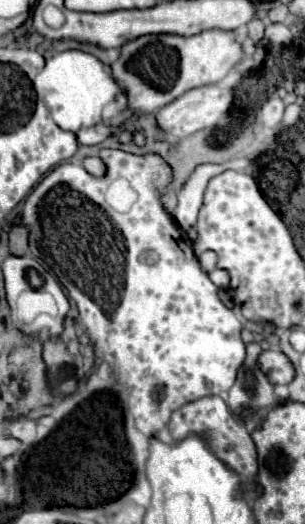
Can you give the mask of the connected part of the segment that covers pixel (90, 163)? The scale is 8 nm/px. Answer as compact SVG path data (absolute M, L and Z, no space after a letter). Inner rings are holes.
M87 157L87 159L83 161L83 167L85 167L91 175L95 175L95 177L105 175L105 163L103 163L99 157Z

